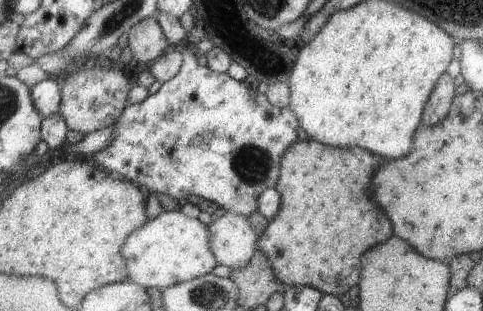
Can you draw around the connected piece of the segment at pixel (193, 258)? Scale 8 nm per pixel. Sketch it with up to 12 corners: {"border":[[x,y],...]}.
{"border":[[163,212],[121,253],[129,279],[162,288],[219,264],[209,225]]}

